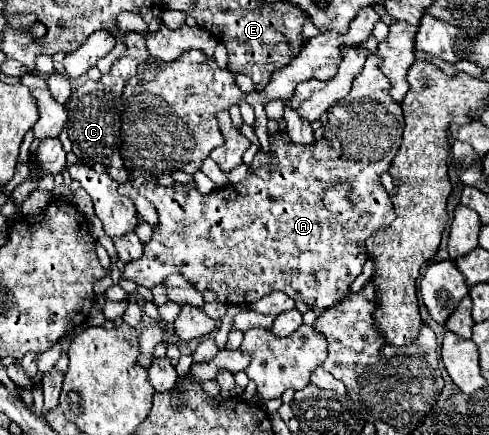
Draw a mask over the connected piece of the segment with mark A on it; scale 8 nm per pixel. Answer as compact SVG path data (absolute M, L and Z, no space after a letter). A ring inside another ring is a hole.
M368 55L348 97L336 101L336 105L328 109L328 123L314 133L314 145L294 145L288 135L280 133L272 137L270 149L278 163L270 167L270 179L260 179L252 173L244 181L216 189L210 195L200 195L192 183L178 183L174 187L162 187L158 183L142 185L138 193L156 207L160 217L150 243L144 245L142 259L128 263L122 277L126 275L126 279L152 289L169 275L180 273L188 277L198 291L216 291L218 301L226 305L250 305L274 291L284 291L294 301L304 301L318 309L338 305L348 295L350 285L362 273L368 259L364 241L378 229L388 227L396 217L394 205L380 181L380 175L388 171L390 161L398 153L404 129L402 107L388 97L390 87L388 77L380 71L380 57ZM336 179L352 185L352 199L356 205L352 211L332 213L324 207L322 193Z

